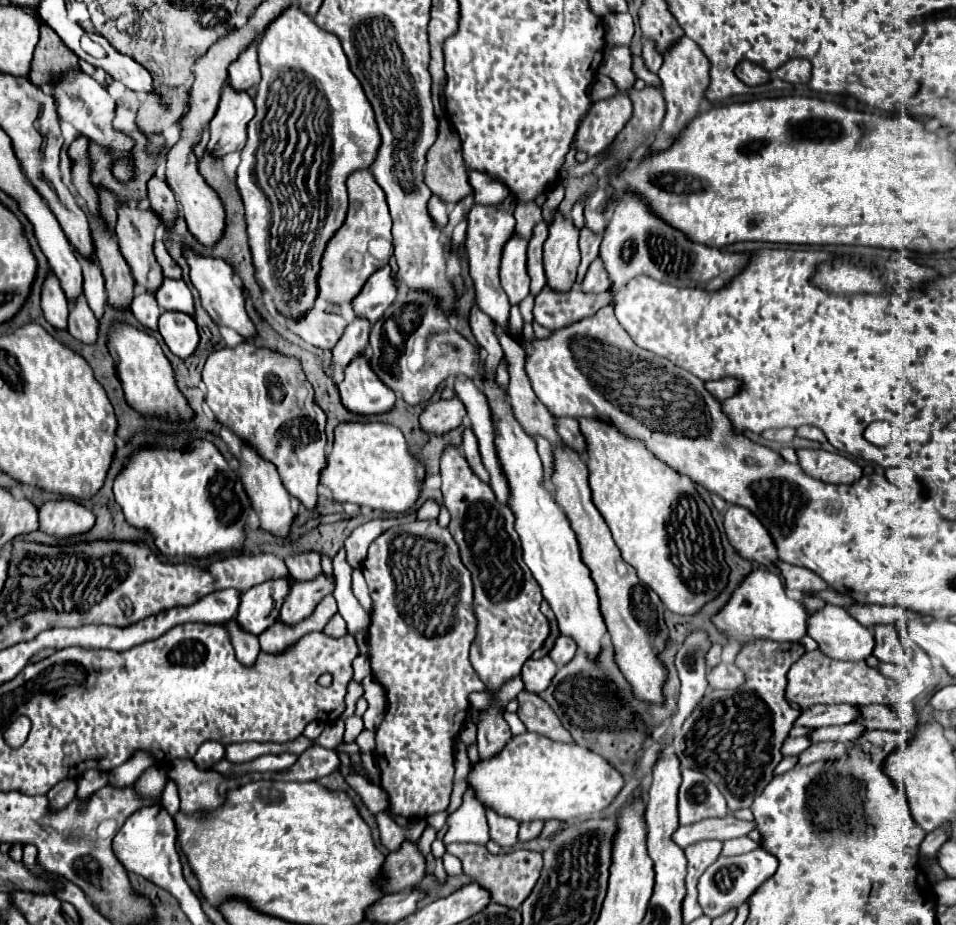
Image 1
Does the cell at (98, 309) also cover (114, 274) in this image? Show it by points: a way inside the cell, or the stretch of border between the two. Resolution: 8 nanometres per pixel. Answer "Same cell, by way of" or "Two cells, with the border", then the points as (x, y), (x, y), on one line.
Two cells, with the border (96, 260), (98, 261), (98, 264), (101, 266), (105, 278), (108, 306)

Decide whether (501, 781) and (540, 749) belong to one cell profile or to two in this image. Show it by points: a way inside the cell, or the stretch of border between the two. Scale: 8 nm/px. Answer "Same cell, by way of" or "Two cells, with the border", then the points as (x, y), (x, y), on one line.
Same cell, by way of (524, 771)

